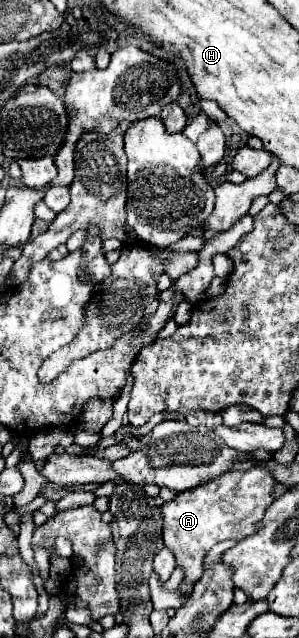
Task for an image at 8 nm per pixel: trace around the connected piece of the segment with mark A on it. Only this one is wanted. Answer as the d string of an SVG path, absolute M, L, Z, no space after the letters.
M254 467L252 471L230 471L202 487L178 493L176 499L162 505L164 545L172 549L176 563L184 567L188 581L198 581L202 577L204 555L216 543L228 539L240 541L256 533L256 525L274 501L276 485L276 479L268 475L266 467Z

